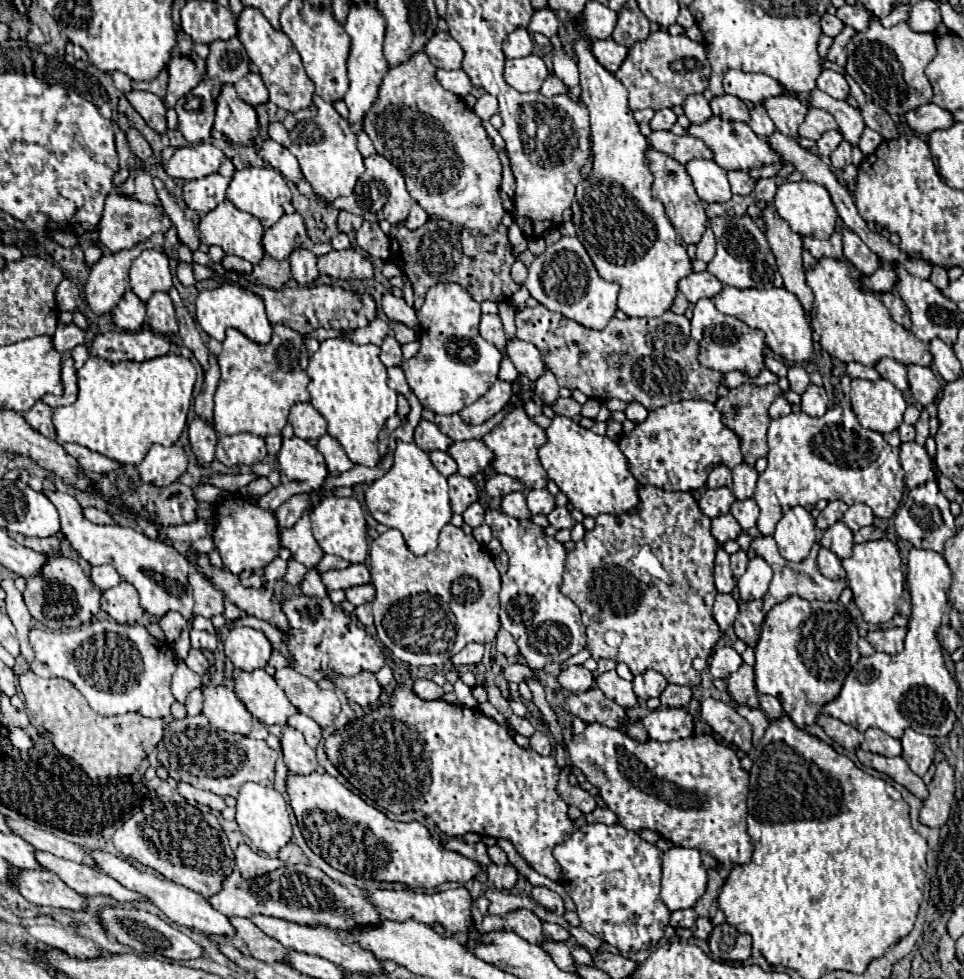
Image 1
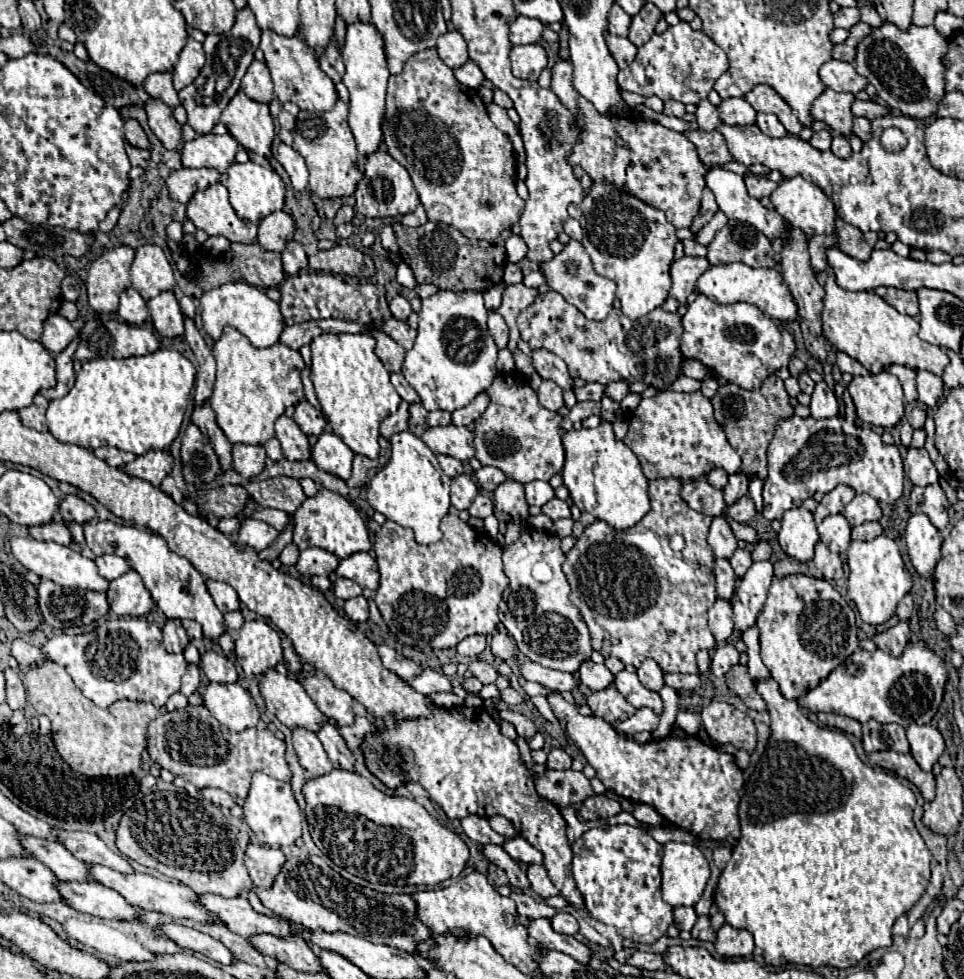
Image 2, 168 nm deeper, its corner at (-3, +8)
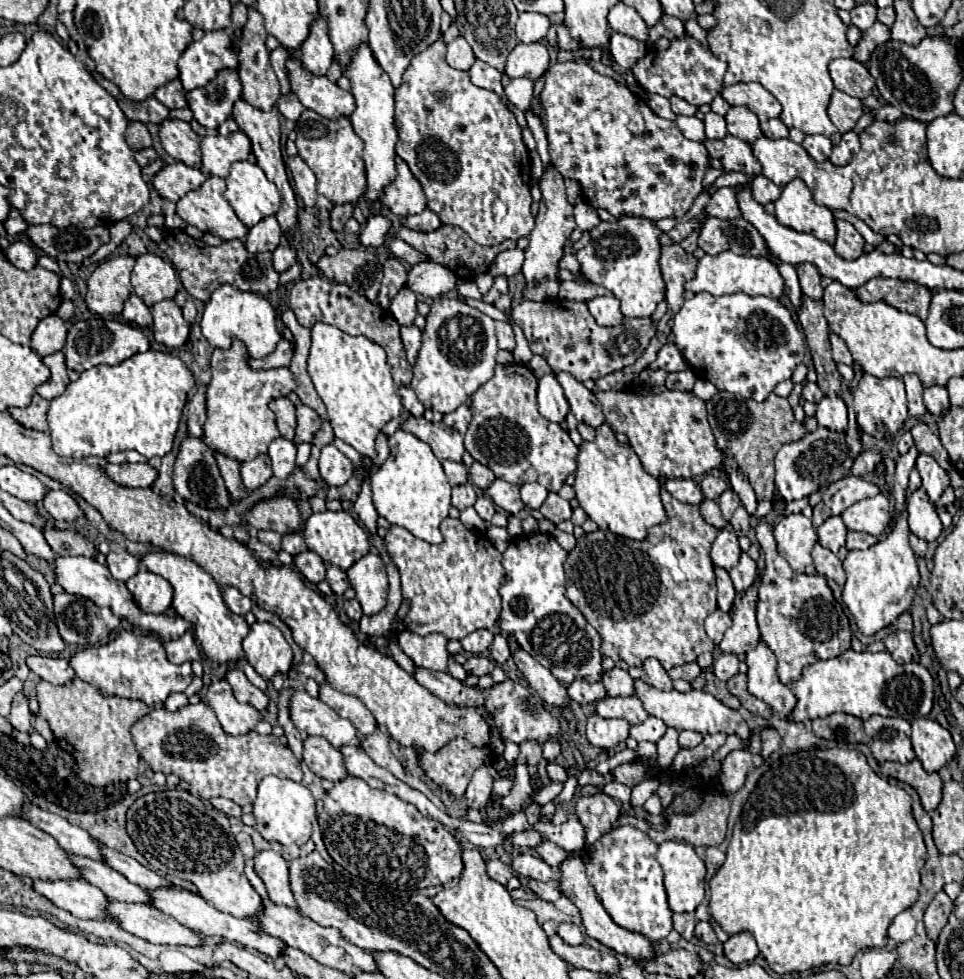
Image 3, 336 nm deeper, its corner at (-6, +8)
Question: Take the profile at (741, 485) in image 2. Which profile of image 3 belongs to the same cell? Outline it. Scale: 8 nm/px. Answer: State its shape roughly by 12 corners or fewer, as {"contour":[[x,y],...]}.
{"contour":[[732,488],[720,496],[718,506],[724,520],[730,520],[740,506]]}

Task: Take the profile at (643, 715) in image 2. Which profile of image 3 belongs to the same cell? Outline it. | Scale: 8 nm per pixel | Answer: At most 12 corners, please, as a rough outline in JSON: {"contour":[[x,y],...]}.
{"contour":[[588,718],[586,738],[592,746],[612,750],[628,738],[626,720]]}

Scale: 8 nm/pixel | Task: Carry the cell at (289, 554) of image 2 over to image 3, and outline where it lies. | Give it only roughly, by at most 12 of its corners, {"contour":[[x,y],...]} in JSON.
{"contour":[[300,532],[282,538],[282,550],[296,556],[306,552],[304,536]]}

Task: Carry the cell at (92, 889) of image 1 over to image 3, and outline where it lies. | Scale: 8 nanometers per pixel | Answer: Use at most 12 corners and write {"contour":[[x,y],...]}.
{"contour":[[152,890],[154,904],[204,936],[270,958],[286,948],[252,920],[212,908],[188,890]]}

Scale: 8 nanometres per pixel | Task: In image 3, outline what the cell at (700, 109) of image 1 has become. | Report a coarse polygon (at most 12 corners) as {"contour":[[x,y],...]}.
{"contour":[[708,112],[704,118],[706,138],[722,140],[726,122],[722,116]]}

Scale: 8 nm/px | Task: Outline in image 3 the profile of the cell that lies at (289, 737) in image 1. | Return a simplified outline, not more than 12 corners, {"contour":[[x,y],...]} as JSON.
{"contour":[[320,736],[304,740],[304,762],[316,776],[348,776],[340,750]]}

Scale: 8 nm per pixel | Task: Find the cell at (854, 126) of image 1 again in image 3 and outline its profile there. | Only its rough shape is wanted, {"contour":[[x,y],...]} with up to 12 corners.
{"contour":[[894,106],[878,108],[876,120],[894,124],[902,118],[902,112]]}

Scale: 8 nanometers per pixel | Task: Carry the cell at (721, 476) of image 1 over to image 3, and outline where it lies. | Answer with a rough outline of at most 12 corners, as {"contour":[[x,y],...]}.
{"contour":[[722,476],[700,480],[704,498],[716,502],[728,488]]}

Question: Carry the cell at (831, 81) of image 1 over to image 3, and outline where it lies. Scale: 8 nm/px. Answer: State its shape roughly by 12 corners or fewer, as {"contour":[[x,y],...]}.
{"contour":[[854,58],[830,62],[834,86],[850,96],[872,94],[874,78]]}

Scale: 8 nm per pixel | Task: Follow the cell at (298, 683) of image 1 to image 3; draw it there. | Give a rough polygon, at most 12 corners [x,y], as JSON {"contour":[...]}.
{"contour":[[320,686],[320,700],[368,736],[374,716],[358,698]]}

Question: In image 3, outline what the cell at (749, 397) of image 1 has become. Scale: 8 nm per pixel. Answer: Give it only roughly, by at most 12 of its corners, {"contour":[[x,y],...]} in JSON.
{"contour":[[716,392],[716,448],[748,476],[758,502],[780,504],[774,456],[806,434],[786,398]]}

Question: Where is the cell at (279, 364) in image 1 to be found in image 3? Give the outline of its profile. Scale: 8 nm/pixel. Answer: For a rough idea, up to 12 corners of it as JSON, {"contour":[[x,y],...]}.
{"contour":[[242,342],[214,350],[202,440],[248,462],[280,436],[268,402],[288,368],[248,368]]}

